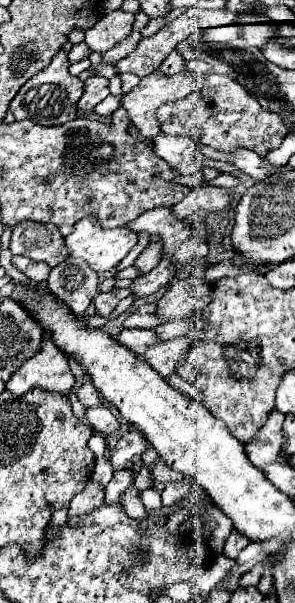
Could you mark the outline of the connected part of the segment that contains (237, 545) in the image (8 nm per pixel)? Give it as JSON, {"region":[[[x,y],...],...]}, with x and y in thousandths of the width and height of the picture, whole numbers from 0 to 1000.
{"region":[[[786,881],[773,891],[766,891],[766,907],[753,910],[753,920],[766,920],[773,927],[793,927],[807,914],[820,914],[847,897],[827,897],[827,891],[814,891],[814,884]]]}

